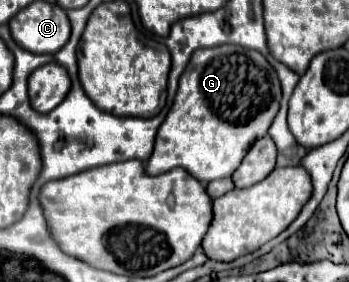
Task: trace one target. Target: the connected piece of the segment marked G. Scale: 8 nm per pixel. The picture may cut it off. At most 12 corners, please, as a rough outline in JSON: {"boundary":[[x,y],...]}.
{"boundary":[[196,49],[146,175],[230,177],[280,107],[258,51]]}

